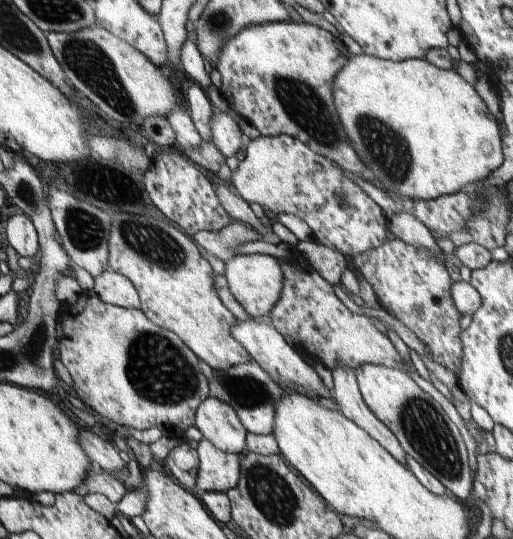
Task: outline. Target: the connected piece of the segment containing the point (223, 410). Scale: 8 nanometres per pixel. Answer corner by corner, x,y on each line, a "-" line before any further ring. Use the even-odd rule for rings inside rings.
207,397
198,406
195,427
200,430
203,438
210,440
223,452
247,452
246,436
249,432
243,426
238,411
230,403
223,402
223,399

